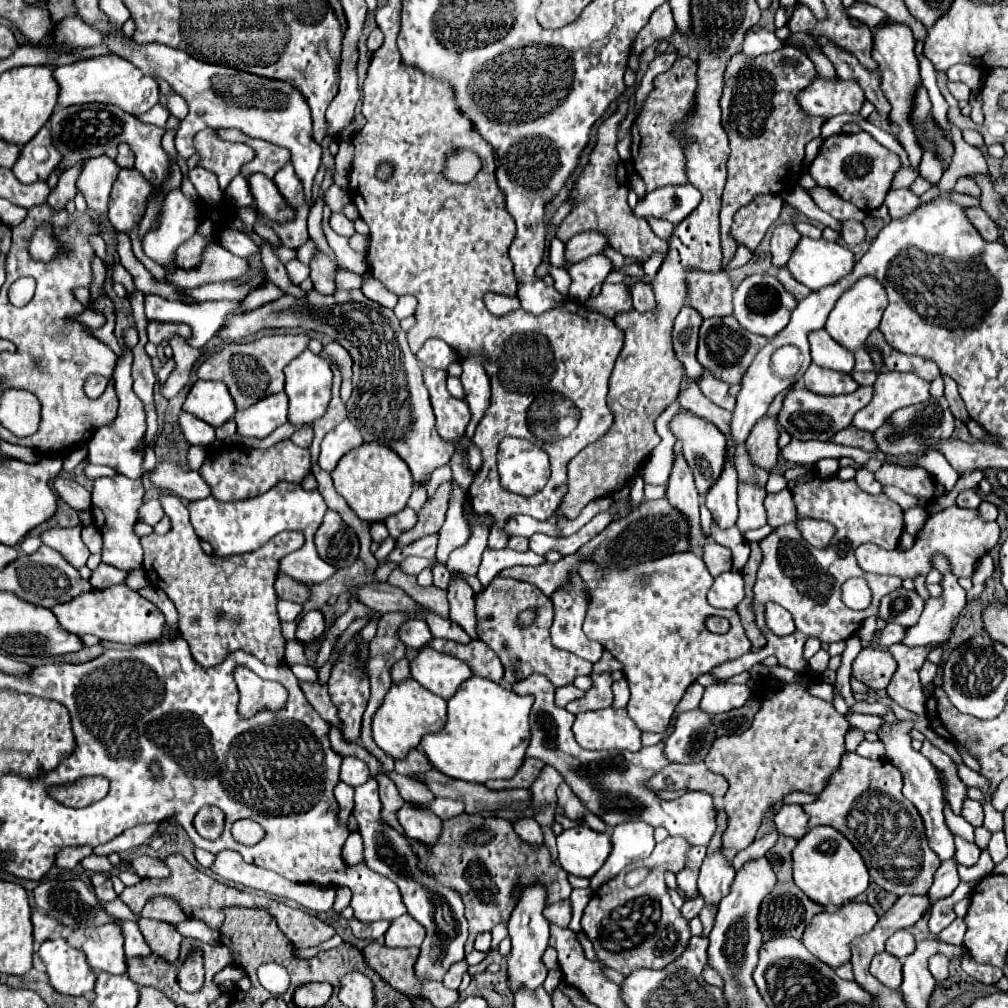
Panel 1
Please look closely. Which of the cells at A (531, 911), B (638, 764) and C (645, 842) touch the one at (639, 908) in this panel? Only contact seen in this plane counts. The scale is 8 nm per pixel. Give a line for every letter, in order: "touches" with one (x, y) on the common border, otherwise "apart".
A: apart
B: touches (683, 838)
C: touches (626, 866)

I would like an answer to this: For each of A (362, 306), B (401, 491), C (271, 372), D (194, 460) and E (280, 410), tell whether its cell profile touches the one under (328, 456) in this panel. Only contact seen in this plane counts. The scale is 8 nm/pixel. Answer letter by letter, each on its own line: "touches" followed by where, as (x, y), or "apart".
A: touches (357, 428)
B: touches (344, 455)
C: apart
D: apart
E: apart

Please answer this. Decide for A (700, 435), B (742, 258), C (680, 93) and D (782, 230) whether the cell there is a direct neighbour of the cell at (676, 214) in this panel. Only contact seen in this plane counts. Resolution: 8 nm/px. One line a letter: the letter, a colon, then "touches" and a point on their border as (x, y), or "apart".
A: apart
B: apart
C: touches (666, 185)
D: apart

